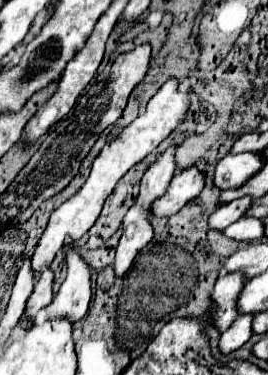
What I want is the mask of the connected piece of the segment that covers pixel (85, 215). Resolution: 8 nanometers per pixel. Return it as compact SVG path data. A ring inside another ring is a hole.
M176 77L168 79L158 93L148 101L146 111L140 113L128 127L124 127L124 131L110 143L106 145L100 155L96 157L96 161L92 163L92 171L90 177L86 179L86 183L82 185L82 189L72 195L66 203L62 203L50 217L48 227L44 229L34 255L32 255L32 273L34 279L38 279L40 271L44 267L48 267L54 261L54 255L68 243L68 241L76 241L80 239L98 219L104 201L108 199L108 195L114 191L116 183L126 175L126 171L130 167L134 167L138 161L142 161L148 153L152 153L180 123L186 121L190 111L190 93L180 89L180 81Z

